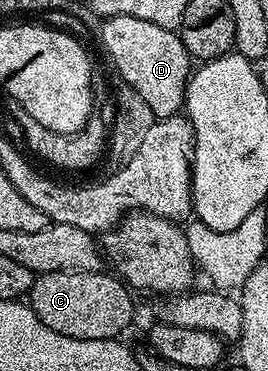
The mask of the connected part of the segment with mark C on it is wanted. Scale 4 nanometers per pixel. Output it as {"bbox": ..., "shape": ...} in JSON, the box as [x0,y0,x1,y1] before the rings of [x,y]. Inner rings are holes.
{"bbox":[29,271,135,340],"shape":[[[106,271],[97,272],[41,272],[38,273],[29,293],[31,309],[57,334],[65,334],[78,340],[113,340],[122,337],[123,331],[135,316],[135,304],[131,301],[132,289],[118,275],[106,276]]]}

